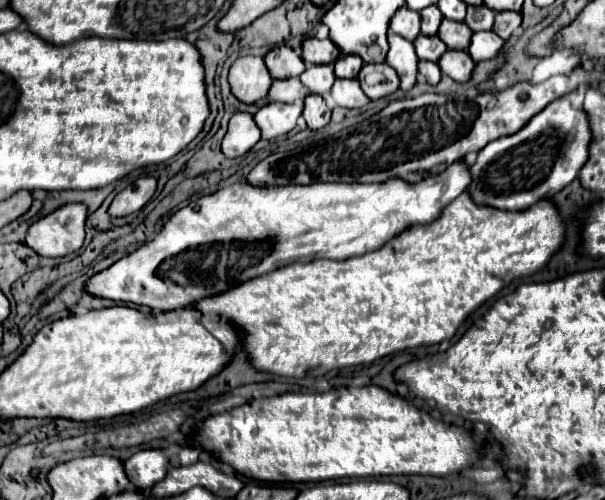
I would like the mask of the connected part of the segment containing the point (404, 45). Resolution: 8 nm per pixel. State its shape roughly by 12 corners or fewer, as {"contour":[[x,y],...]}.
{"contour":[[388,34],[386,64],[400,76],[400,90],[416,84],[414,44]]}

